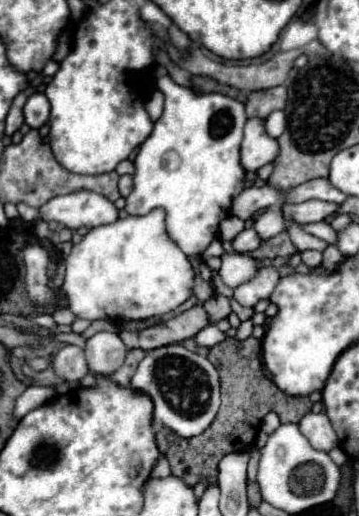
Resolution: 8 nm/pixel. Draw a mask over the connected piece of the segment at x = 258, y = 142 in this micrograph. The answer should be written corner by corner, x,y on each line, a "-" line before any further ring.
248,118
244,126
244,142
240,148
240,162
246,172
256,172
264,164
276,160
280,148
278,140
266,134
262,118

